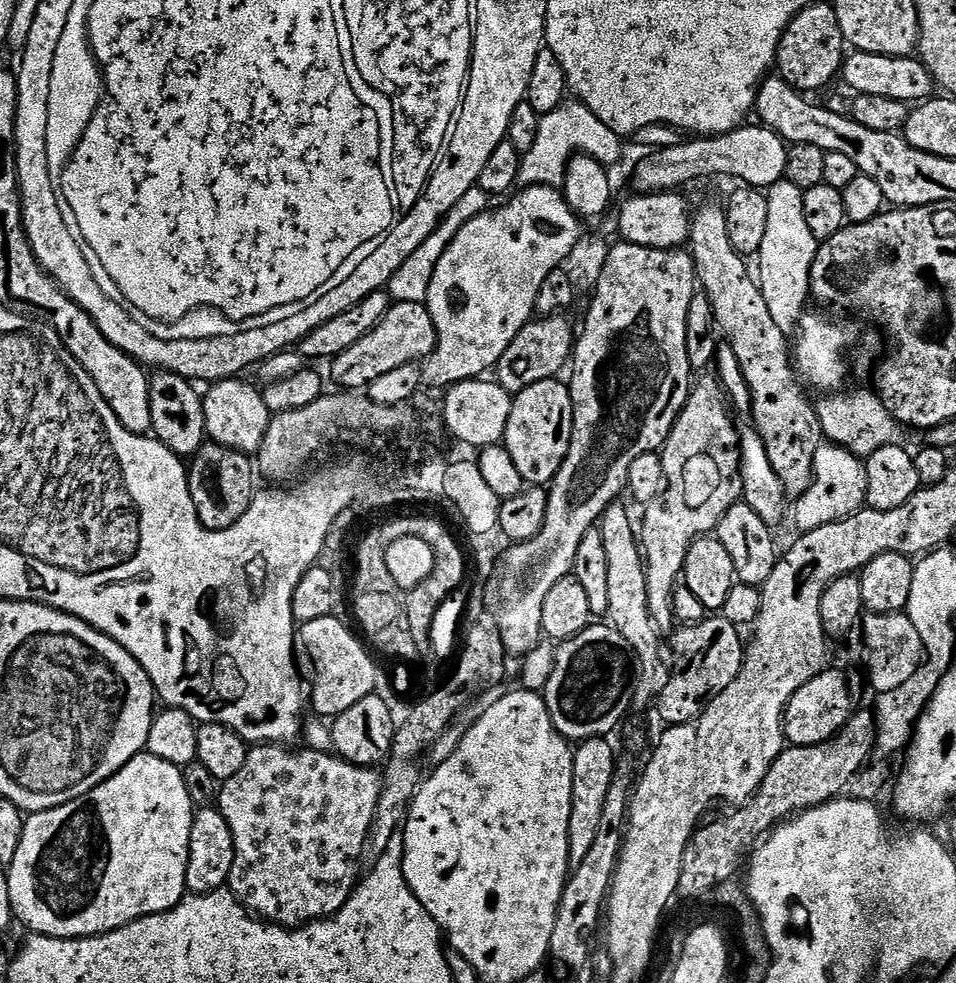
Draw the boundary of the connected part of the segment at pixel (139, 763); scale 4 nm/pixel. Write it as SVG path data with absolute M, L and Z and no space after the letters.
M141 754L136 756L122 770L118 770L109 780L104 780L85 796L76 796L56 808L47 808L41 812L31 813L25 819L22 830L22 842L18 842L18 854L14 854L14 862L8 865L10 878L10 902L19 923L24 923L29 933L37 936L57 936L63 940L82 940L85 936L101 936L107 932L118 930L144 916L153 916L159 912L168 912L178 906L186 895L186 870L190 854L190 830L194 806L190 802L190 794L186 794L184 773L179 767L166 762L157 756Z

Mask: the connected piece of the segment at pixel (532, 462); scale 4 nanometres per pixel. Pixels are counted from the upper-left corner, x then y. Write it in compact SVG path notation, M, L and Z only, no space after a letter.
M557 377L543 379L515 393L503 445L527 485L551 485L569 452L573 433L573 396L571 387Z

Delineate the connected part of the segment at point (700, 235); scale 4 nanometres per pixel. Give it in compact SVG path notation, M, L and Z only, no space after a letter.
M704 204L691 213L688 244L699 287L714 306L716 327L723 339L728 339L732 356L748 383L752 395L751 423L760 431L762 442L766 442L766 454L774 465L774 474L782 478L785 491L789 497L800 497L811 486L815 451L822 443L822 435L816 405L808 401L809 393L794 367L789 337L773 321L757 277L751 271L748 273L749 261L734 250L728 214L721 205L719 208L716 204Z

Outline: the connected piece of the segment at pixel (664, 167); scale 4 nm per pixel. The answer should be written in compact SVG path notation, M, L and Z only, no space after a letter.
M741 126L721 136L684 138L678 146L652 150L632 172L632 189L636 194L674 192L683 184L692 184L703 176L729 176L744 186L769 186L784 179L789 145L773 130L763 126Z

